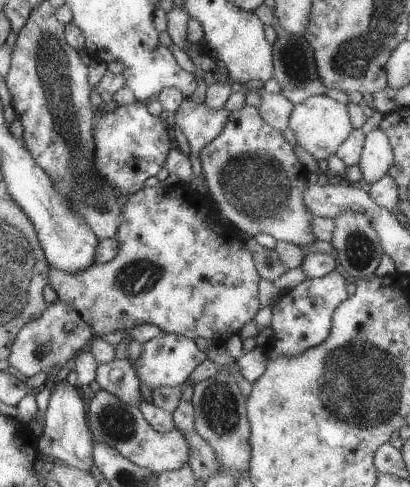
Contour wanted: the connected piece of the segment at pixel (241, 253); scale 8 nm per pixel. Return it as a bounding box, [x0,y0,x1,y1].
[48,186,260,344]

